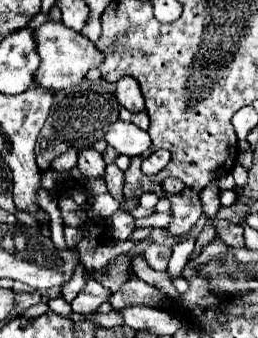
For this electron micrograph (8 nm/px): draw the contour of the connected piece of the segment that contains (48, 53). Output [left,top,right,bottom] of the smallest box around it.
[34,23,102,91]

